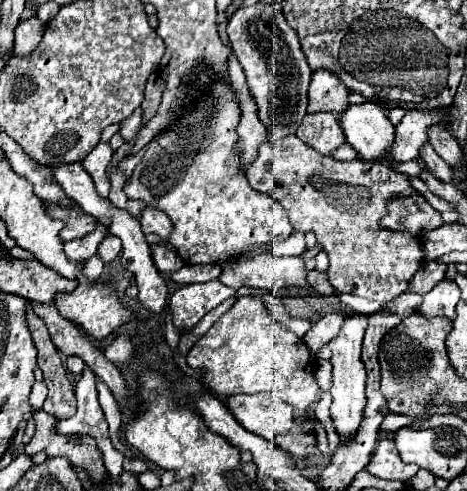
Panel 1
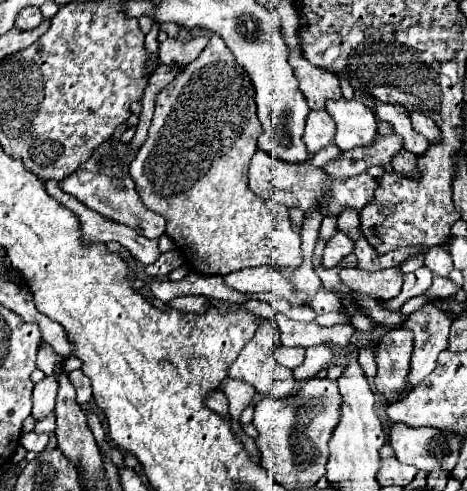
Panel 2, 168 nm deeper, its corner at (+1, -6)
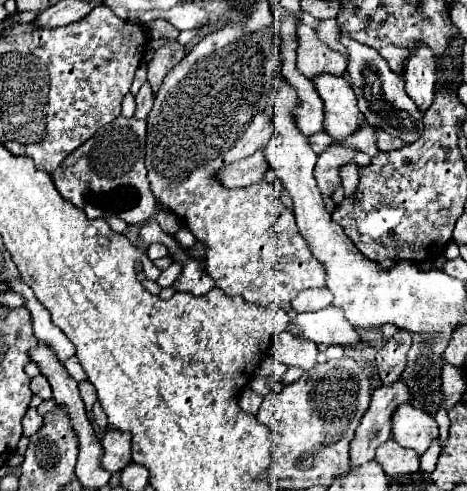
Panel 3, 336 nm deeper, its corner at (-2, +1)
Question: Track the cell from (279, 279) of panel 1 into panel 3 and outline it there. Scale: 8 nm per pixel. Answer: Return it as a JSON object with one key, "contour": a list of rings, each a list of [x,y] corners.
{"contour":[[[330,145],[320,157],[318,157],[318,163],[316,163],[316,169],[314,169],[314,175],[316,175],[316,181],[318,181],[318,189],[322,193],[322,197],[332,197],[336,187],[342,183],[340,179],[340,169],[342,165],[350,163],[360,151],[358,149],[350,149],[350,147],[344,147],[344,145]]]}

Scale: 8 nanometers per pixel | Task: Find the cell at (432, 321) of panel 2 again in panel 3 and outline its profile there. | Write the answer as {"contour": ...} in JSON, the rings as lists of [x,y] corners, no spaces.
{"contour":[[[402,377],[392,385],[382,385],[374,389],[368,411],[364,413],[356,435],[350,443],[352,465],[362,465],[374,459],[378,445],[392,437],[392,413],[400,403],[410,401],[408,381]]]}

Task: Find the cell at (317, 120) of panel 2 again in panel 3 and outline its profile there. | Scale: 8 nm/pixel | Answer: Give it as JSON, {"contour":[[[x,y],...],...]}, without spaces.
{"contour":[[[288,13],[282,15],[280,19],[280,27],[282,27],[282,57],[284,57],[284,65],[282,65],[282,75],[288,79],[290,85],[294,85],[300,93],[300,113],[296,113],[296,125],[300,125],[300,131],[304,135],[314,135],[324,131],[324,105],[320,95],[316,93],[312,81],[308,81],[298,69],[296,69],[296,45],[298,41],[294,39],[296,33],[296,25],[298,21],[294,17],[290,17]]]}

